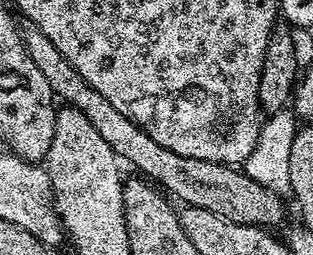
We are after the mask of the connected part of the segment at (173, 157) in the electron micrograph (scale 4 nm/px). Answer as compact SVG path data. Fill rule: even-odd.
M24 26L22 41L36 67L46 76L47 83L51 84L54 96L58 100L65 100L62 102L84 114L95 127L95 131L103 135L107 147L111 147L111 151L115 151L118 158L125 160L126 157L141 172L138 174L144 175L174 198L179 197L185 205L195 205L215 211L215 215L223 215L240 225L273 227L269 225L280 226L286 220L285 209L281 206L282 198L257 181L252 181L240 168L217 165L214 161L200 161L194 157L184 157L174 149L155 143L155 139L151 139L147 131L143 131L134 121L127 119L127 115L115 111L115 107L111 107L111 103L107 103L107 99L103 99L103 95L99 95L95 87L88 85L83 75L75 71L73 65L55 47L55 43L37 26Z

